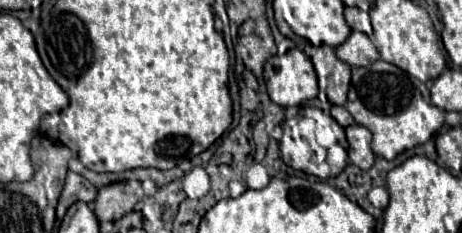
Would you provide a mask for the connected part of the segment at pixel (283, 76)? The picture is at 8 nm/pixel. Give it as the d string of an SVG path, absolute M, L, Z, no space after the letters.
M300 49L270 57L264 65L264 83L270 99L280 107L302 105L318 95L314 65Z

